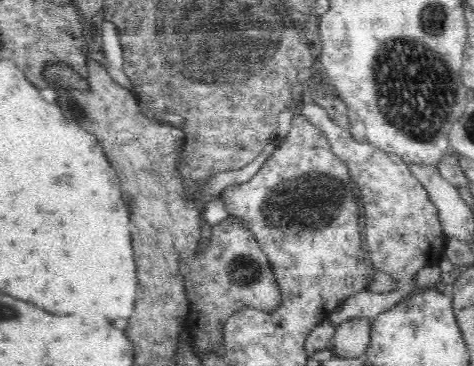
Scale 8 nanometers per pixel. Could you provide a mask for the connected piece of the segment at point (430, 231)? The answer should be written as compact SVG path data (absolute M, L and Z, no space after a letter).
M306 98L299 104L297 112L323 131L335 156L348 166L352 182L363 200L365 228L362 232L369 250L370 268L375 272L387 272L395 279L395 288L391 292L379 294L365 288L347 298L327 320L334 326L353 318L372 320L391 310L403 297L420 290L414 282L415 274L425 266L438 266L443 258L446 238L439 226L438 212L435 205L431 204L426 188L411 174L410 168L399 156L385 153L366 140L355 140L348 129L333 123L327 112L311 99Z

